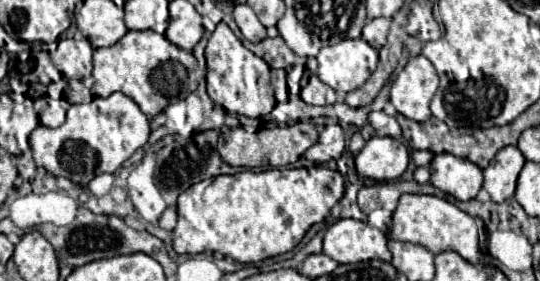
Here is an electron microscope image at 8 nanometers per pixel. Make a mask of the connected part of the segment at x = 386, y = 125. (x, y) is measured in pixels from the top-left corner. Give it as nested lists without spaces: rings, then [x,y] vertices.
[[[383,111],[369,113],[369,123],[377,131],[379,137],[383,137],[383,135],[393,137],[393,139],[399,139],[401,137],[401,127],[399,127],[397,119],[391,117],[391,115],[387,115],[387,113],[383,113]]]

